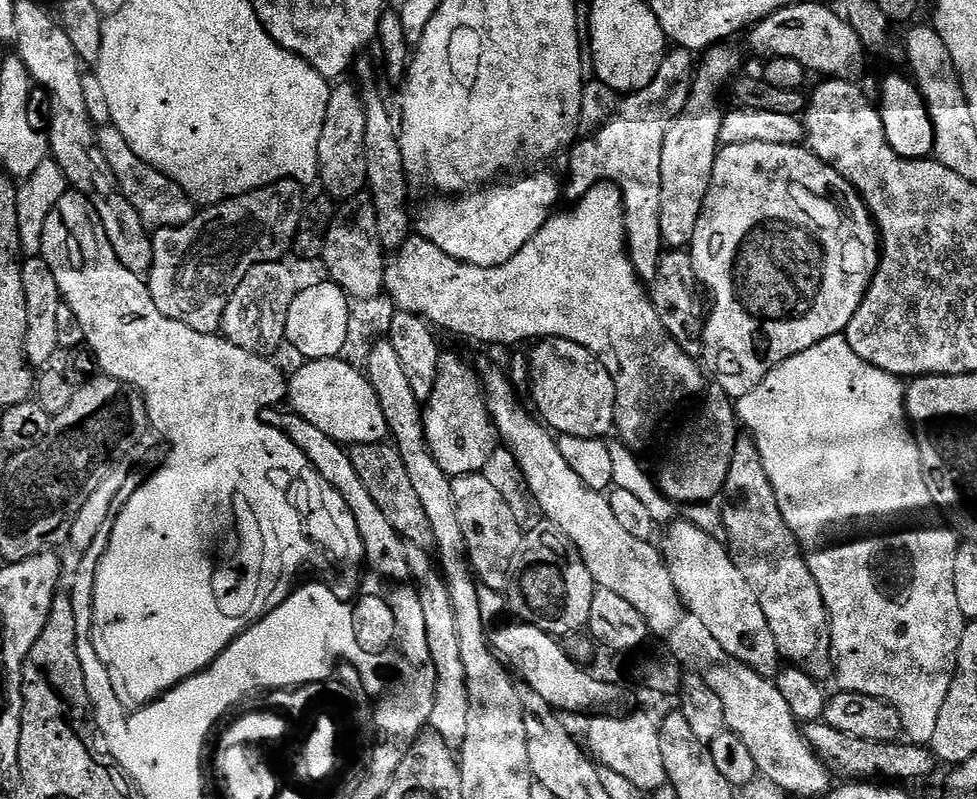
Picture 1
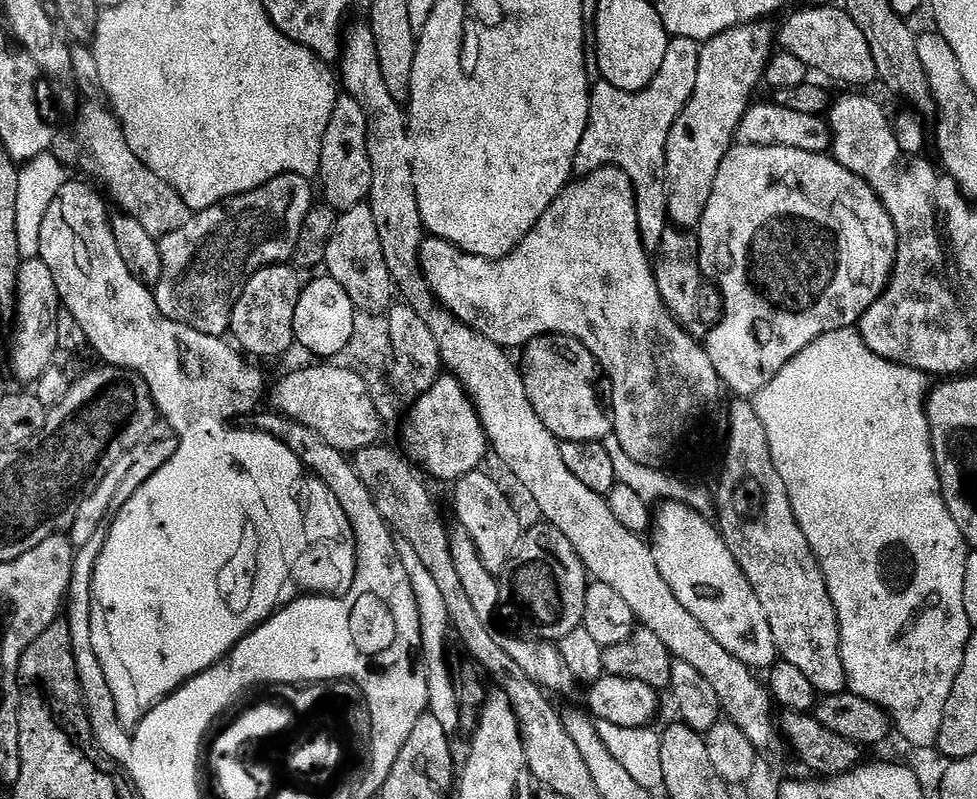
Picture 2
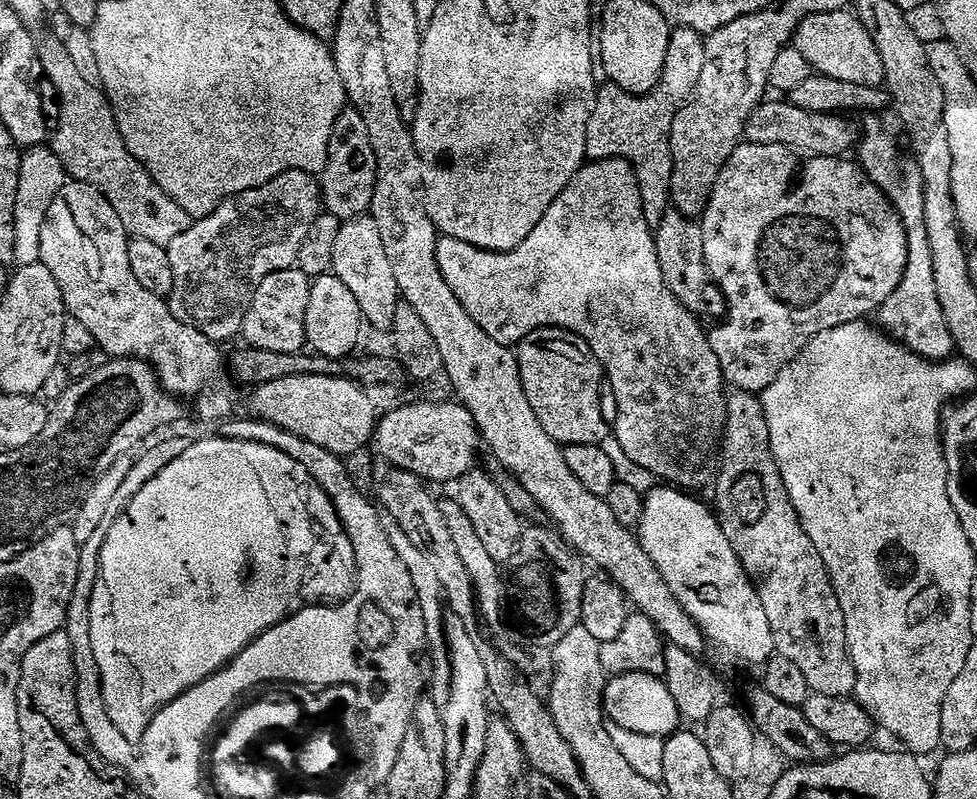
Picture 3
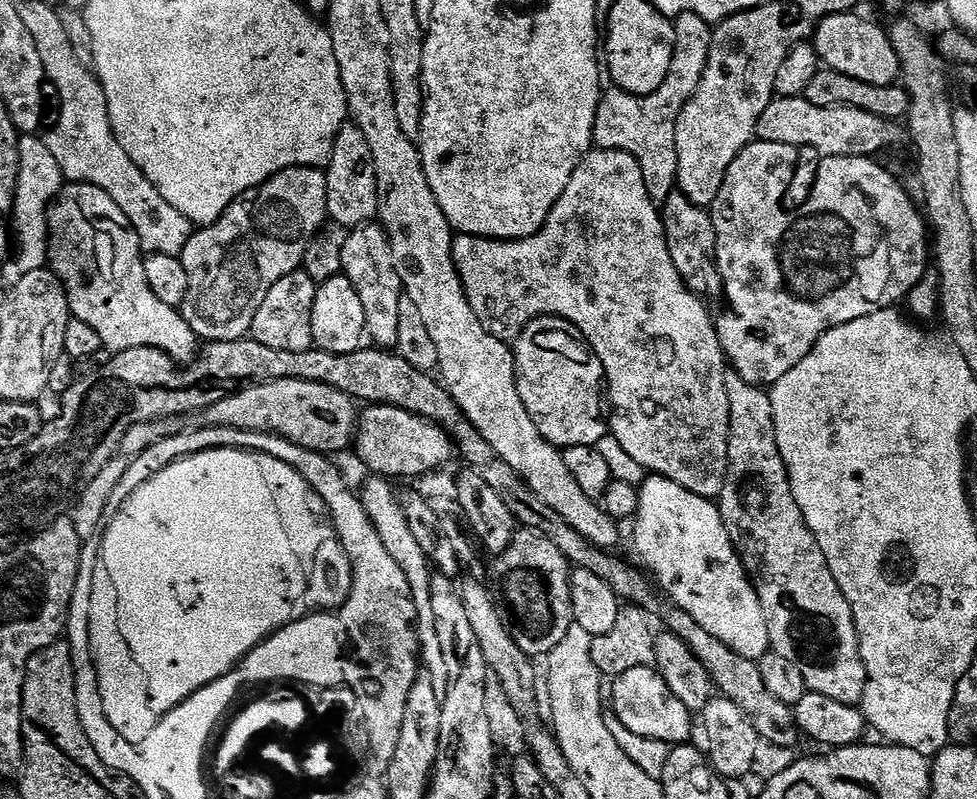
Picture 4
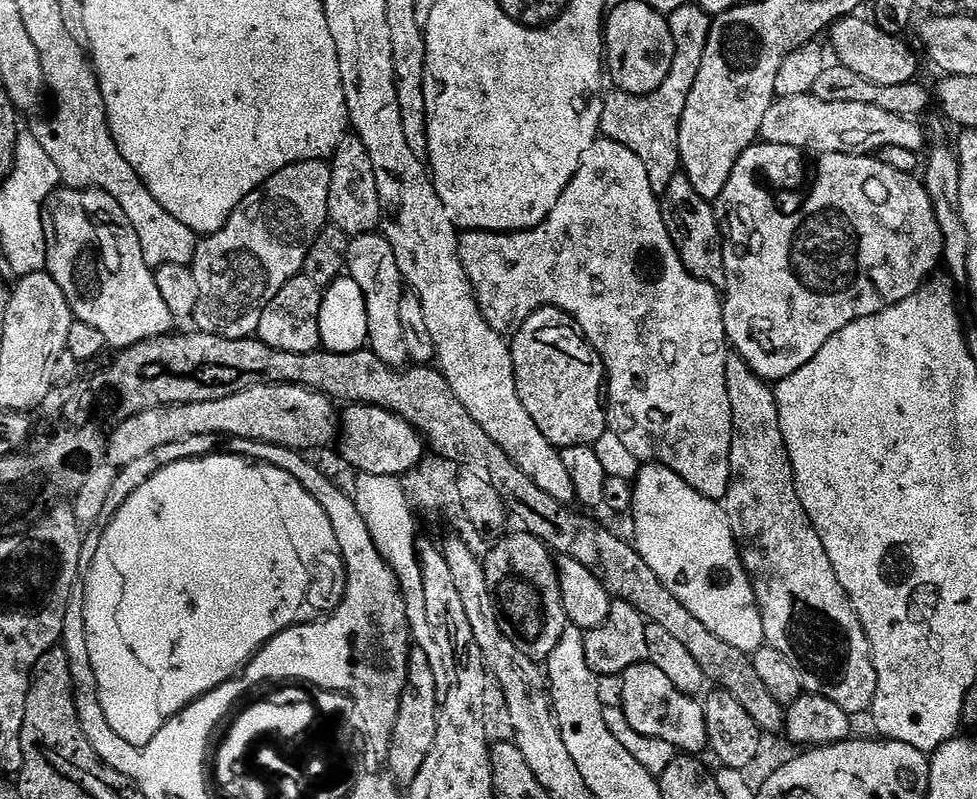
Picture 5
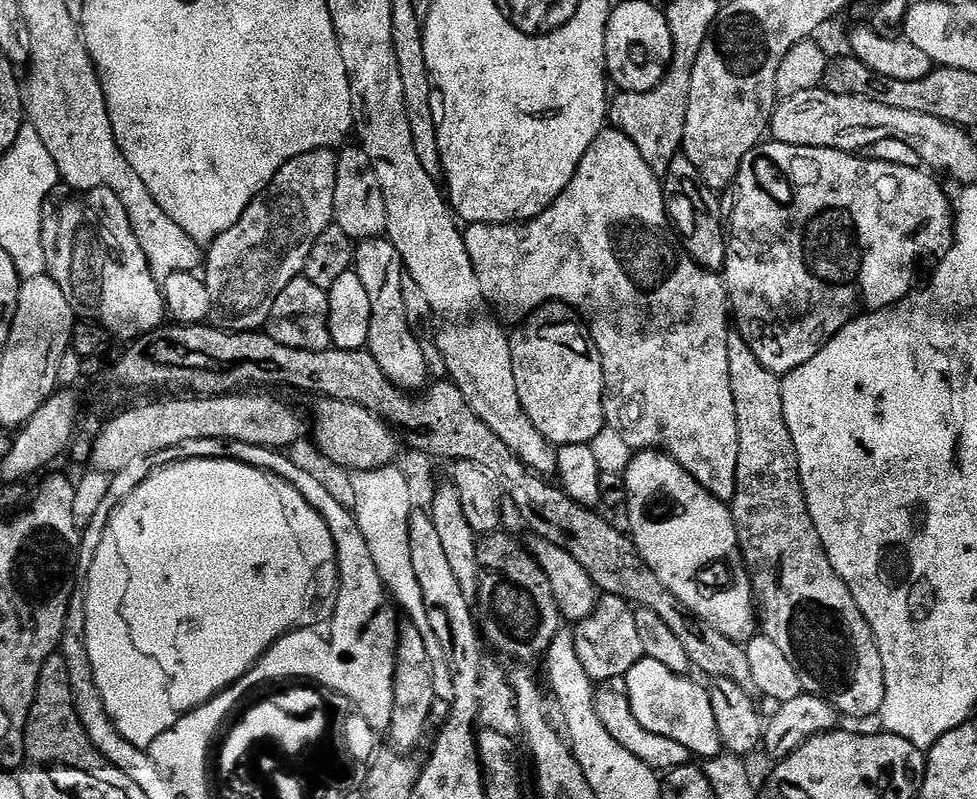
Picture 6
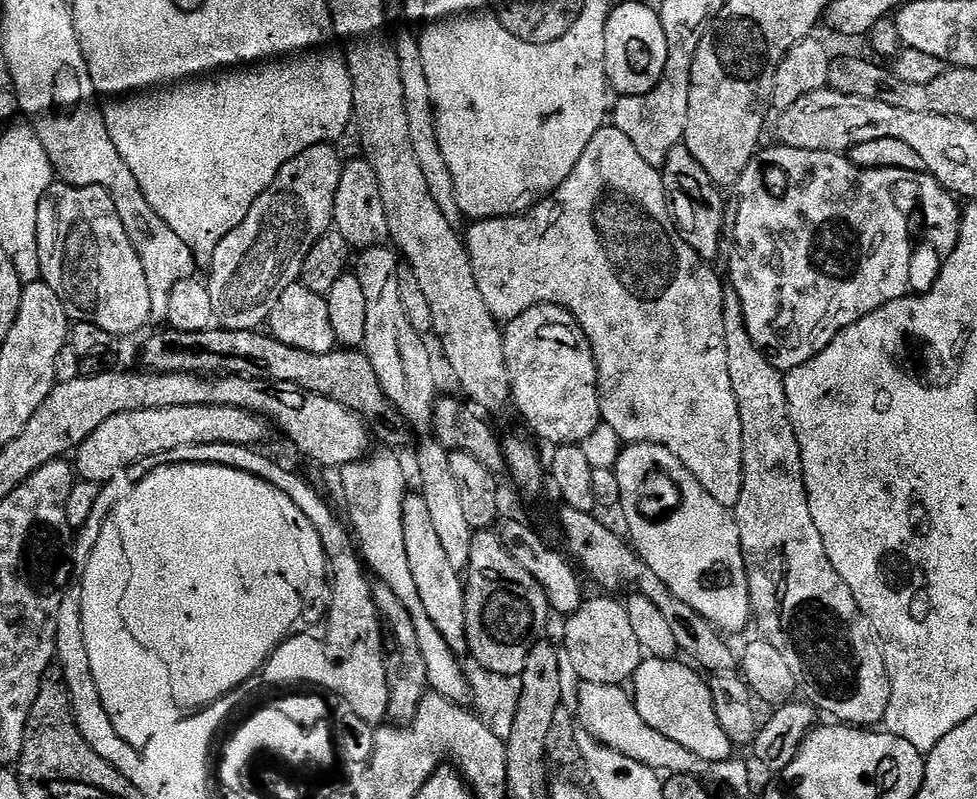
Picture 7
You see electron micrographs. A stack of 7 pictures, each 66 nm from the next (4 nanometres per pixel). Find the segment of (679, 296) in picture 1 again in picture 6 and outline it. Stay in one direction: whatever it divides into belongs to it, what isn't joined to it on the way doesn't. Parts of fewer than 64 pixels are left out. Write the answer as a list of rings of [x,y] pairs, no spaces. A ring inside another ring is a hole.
[[[679,155],[670,162],[670,170],[662,178],[664,186],[664,205],[673,229],[682,241],[682,247],[688,257],[708,272],[719,273],[726,262],[726,220],[720,217],[720,200],[717,193],[712,192],[700,180],[698,170],[690,162],[690,158]]]

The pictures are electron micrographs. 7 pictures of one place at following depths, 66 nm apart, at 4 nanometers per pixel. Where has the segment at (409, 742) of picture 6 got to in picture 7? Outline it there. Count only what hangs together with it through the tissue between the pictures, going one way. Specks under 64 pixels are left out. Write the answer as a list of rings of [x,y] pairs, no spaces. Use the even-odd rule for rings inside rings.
[[[377,583],[373,587],[374,602],[380,615],[380,623],[384,625],[390,651],[386,656],[386,686],[390,690],[387,719],[396,726],[408,726],[415,720],[418,708],[422,706],[424,697],[428,695],[428,675],[426,674],[426,658],[422,658],[422,646],[418,642],[418,630],[414,626],[414,618],[410,618],[410,610],[402,606],[398,594],[390,590],[390,586]]]

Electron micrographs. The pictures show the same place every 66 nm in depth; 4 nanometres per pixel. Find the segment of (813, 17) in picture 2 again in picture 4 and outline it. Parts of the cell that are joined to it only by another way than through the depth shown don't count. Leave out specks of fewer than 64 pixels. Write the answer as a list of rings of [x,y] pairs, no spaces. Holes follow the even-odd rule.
[[[855,11],[834,14],[817,24],[814,43],[821,65],[832,68],[838,74],[850,74],[850,78],[858,78],[858,82],[870,82],[870,86],[896,84],[900,80],[900,59],[894,52],[894,46],[890,42],[887,31],[883,27],[879,28],[874,21],[863,20],[862,17],[856,15]]]

